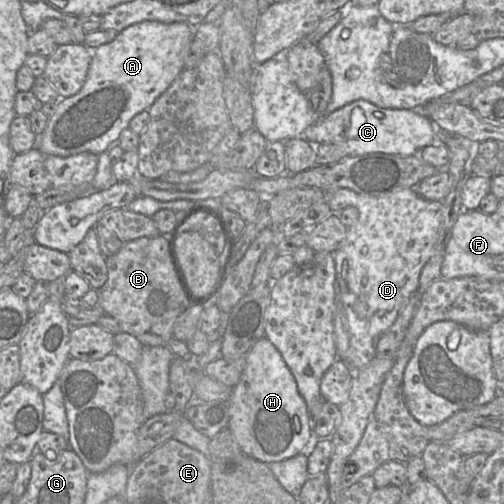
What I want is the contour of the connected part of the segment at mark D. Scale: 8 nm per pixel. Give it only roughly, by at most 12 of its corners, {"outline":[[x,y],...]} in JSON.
{"outline":[[339,188],[358,219],[334,252],[360,370],[418,292],[442,202]]}

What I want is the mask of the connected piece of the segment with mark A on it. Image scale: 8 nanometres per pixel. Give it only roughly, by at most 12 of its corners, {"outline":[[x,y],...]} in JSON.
{"outline":[[145,20],[92,50],[38,135],[99,155],[184,70],[194,27]]}

